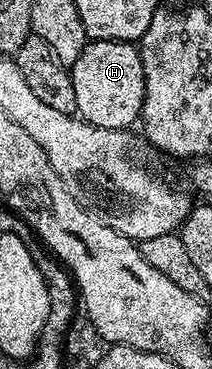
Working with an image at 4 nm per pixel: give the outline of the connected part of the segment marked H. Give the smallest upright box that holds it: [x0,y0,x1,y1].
[68,40,144,130]

